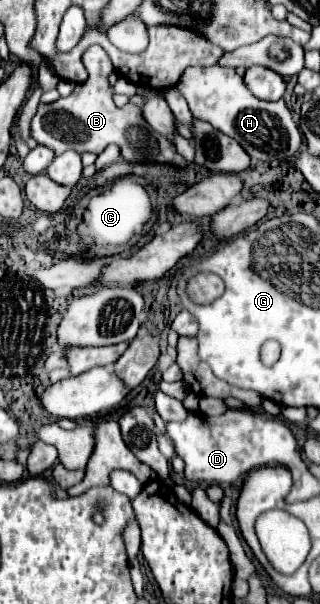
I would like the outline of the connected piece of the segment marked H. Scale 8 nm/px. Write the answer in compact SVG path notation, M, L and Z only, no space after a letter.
M218 64L208 68L192 66L184 70L176 88L186 98L196 120L204 120L212 124L212 128L234 138L248 152L250 158L272 162L290 160L298 154L302 146L302 134L292 120L286 102L282 98L276 102L266 102L252 96L250 90L244 86L242 76L234 68L224 68Z

